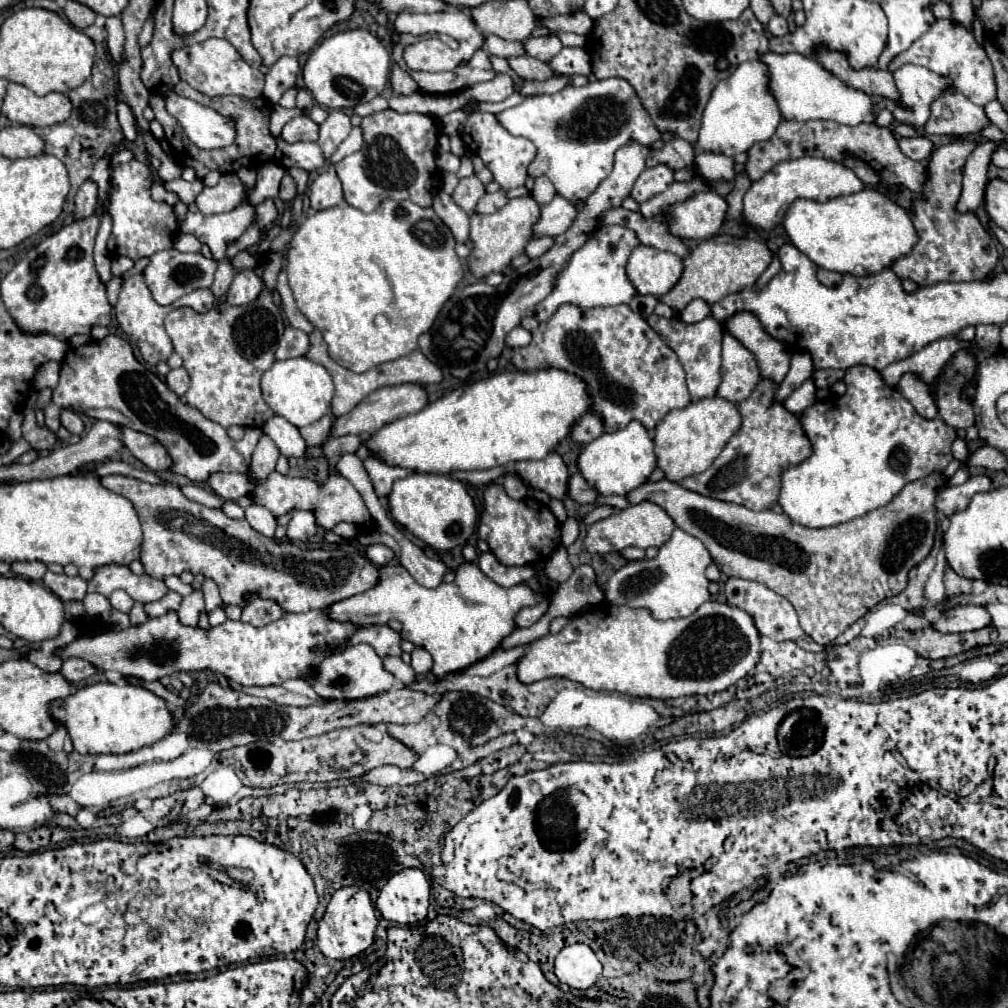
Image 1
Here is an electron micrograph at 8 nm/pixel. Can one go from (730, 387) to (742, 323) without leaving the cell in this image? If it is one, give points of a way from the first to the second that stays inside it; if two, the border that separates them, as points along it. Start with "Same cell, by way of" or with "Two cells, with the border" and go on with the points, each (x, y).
Two cells, with the border (725, 332), (738, 339), (748, 351), (751, 351), (756, 356), (756, 361), (759, 363), (760, 373), (763, 378)

